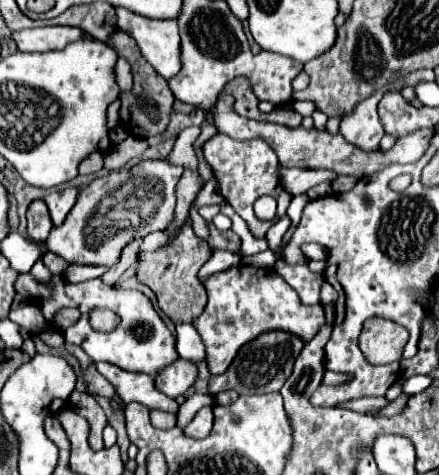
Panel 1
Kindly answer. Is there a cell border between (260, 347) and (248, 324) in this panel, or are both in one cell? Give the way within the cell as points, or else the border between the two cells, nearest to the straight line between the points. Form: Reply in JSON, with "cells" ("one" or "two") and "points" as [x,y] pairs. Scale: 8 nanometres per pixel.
{"cells":"two","points":[[235,359],[238,351],[246,343],[252,342],[261,334],[266,334],[268,331],[283,331]]}

